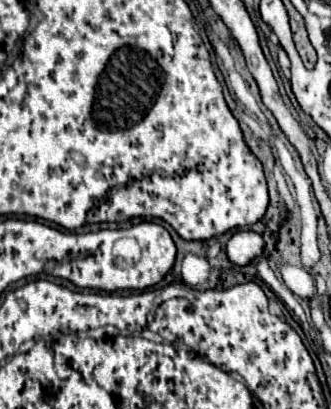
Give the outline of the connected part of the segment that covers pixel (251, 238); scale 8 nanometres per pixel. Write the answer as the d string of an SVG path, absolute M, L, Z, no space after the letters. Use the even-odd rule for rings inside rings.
M237 231L227 243L227 255L235 265L247 265L263 253L265 241L259 233Z

